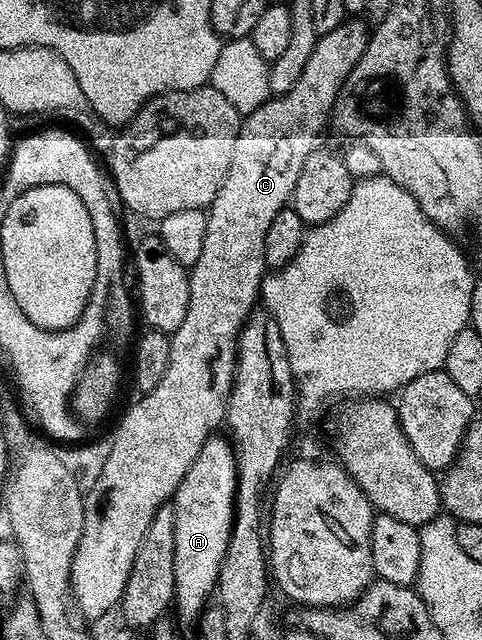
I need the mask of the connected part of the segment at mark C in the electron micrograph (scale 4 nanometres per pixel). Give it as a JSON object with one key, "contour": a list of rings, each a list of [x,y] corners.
{"contour":[[[354,17],[345,23],[341,23],[332,33],[324,33],[318,37],[316,45],[312,49],[312,57],[308,57],[308,65],[304,65],[304,73],[300,73],[300,81],[288,89],[288,93],[274,95],[259,105],[254,112],[247,114],[242,120],[242,128],[236,137],[236,150],[232,153],[232,165],[224,177],[224,185],[220,185],[220,193],[211,201],[206,220],[208,229],[204,233],[204,246],[200,249],[200,261],[189,268],[188,274],[190,284],[188,285],[188,313],[184,313],[184,321],[180,321],[180,329],[176,329],[170,335],[170,352],[168,353],[168,369],[164,369],[164,377],[160,377],[160,385],[156,385],[152,390],[139,394],[138,400],[127,409],[122,415],[122,420],[118,423],[118,428],[112,431],[112,453],[108,460],[100,469],[96,485],[90,492],[85,494],[82,500],[84,509],[84,525],[82,526],[82,536],[79,544],[76,545],[74,556],[72,557],[72,569],[70,570],[70,593],[74,600],[74,606],[87,620],[93,621],[101,617],[102,614],[115,610],[122,602],[122,594],[128,585],[128,573],[132,573],[132,561],[136,561],[136,549],[140,549],[140,541],[144,533],[148,533],[148,525],[152,525],[152,517],[156,515],[159,507],[165,507],[173,500],[176,489],[180,481],[184,481],[184,473],[192,469],[192,461],[196,461],[196,453],[204,447],[204,441],[208,441],[215,434],[217,427],[223,426],[226,417],[226,406],[230,400],[230,390],[234,384],[234,370],[238,364],[238,339],[242,336],[242,326],[245,325],[248,316],[254,314],[260,303],[262,293],[262,281],[268,274],[266,258],[264,257],[264,237],[268,233],[268,228],[272,225],[272,220],[276,218],[276,213],[280,213],[283,207],[287,206],[294,198],[296,189],[296,177],[300,177],[300,169],[304,169],[304,161],[319,146],[318,138],[322,135],[326,123],[331,122],[334,103],[338,99],[338,94],[342,92],[342,87],[346,83],[346,78],[352,73],[352,69],[360,61],[364,49],[368,45],[371,32],[366,31],[367,24],[361,18]]]}

